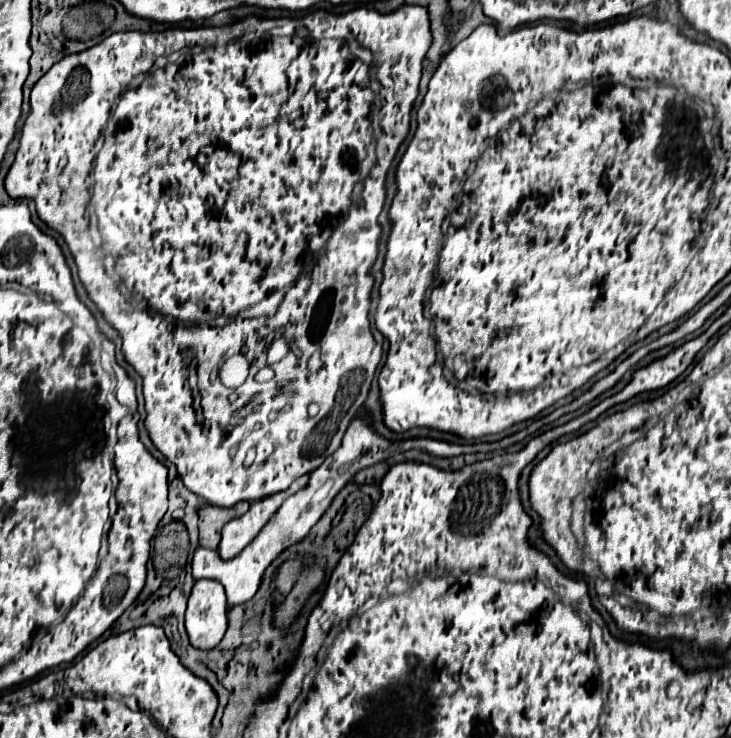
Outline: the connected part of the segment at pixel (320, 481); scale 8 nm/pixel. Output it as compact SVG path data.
M364 416L354 418L350 422L350 426L346 428L346 434L342 436L340 448L330 458L326 458L322 462L322 466L318 466L310 474L310 482L306 488L298 490L296 494L292 494L290 498L284 500L284 504L278 508L278 512L274 512L270 522L266 522L266 526L256 534L256 538L238 556L234 556L232 560L222 560L216 550L206 550L202 546L196 548L194 558L192 558L194 580L202 580L202 578L218 580L226 588L226 598L228 598L230 606L244 604L244 602L252 600L254 594L258 592L258 586L262 582L266 568L274 562L274 558L278 558L278 554L284 552L286 548L298 544L310 532L310 528L328 510L334 496L354 478L356 472L360 472L362 468L374 466L376 462L386 460L390 450L396 450L396 444L388 444L388 440L378 436L370 428L370 424L366 422Z

